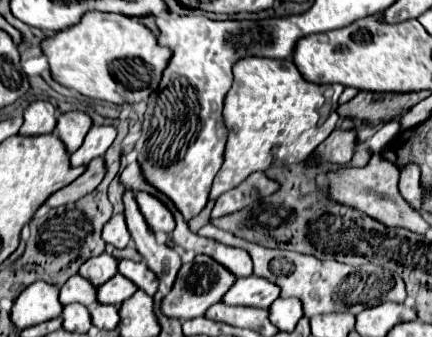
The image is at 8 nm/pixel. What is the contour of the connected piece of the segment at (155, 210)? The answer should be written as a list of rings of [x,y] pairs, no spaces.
[[[137,193],[135,199],[137,199],[137,205],[141,209],[141,215],[145,217],[145,223],[149,225],[149,229],[153,233],[157,233],[157,231],[171,233],[173,231],[173,227],[175,227],[173,215],[169,213],[169,209],[159,199],[155,199],[153,195],[149,197],[145,193]]]

